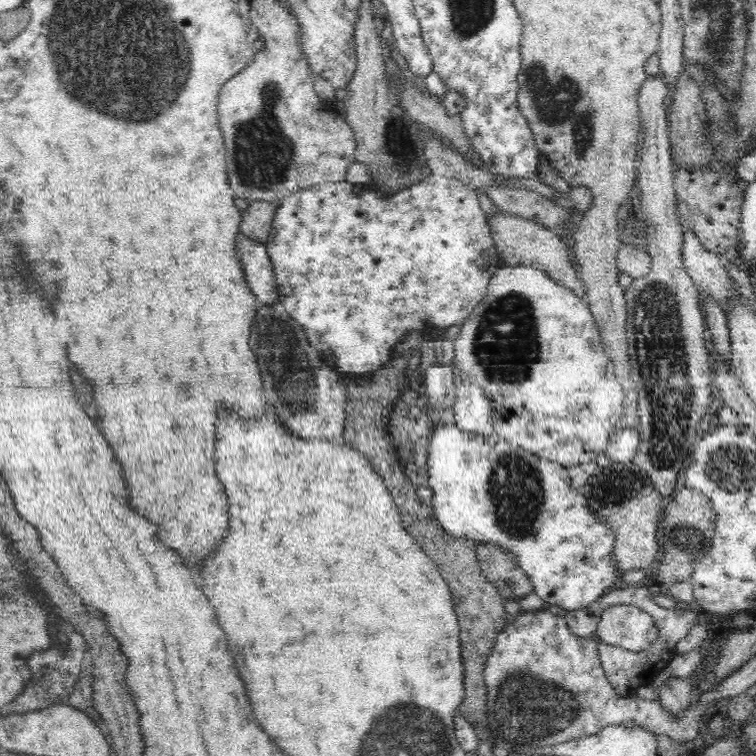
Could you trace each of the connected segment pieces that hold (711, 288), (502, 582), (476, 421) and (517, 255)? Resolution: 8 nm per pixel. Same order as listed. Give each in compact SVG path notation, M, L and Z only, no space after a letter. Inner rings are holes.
M689 228L683 232L682 258L686 272L701 292L716 299L724 315L729 311L729 298L735 293L728 271L721 265L720 256L710 252Z
M490 543L475 545L480 571L484 579L497 588L505 601L520 600L534 585L524 570L520 569L510 551Z
M464 383L457 387L453 411L455 425L463 432L492 435L494 419L490 399L480 385Z
M502 210L488 218L488 222L497 251L505 265L526 265L542 269L550 278L569 288L576 296L582 298L586 294L579 271L574 269L575 259L561 233L550 231L533 220L520 218Z

